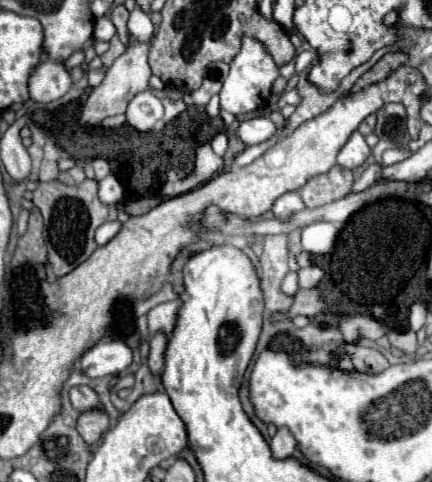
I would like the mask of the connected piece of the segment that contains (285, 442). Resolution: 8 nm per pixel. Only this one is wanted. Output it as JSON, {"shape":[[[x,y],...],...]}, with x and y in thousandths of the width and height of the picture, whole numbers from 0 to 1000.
{"shape":[[[646,888],[641,900],[627,909],[623,925],[627,925],[627,938],[632,938],[632,950],[641,954],[660,954],[660,950],[674,950],[678,938],[683,938],[683,913],[674,905],[674,896],[664,888]]]}

